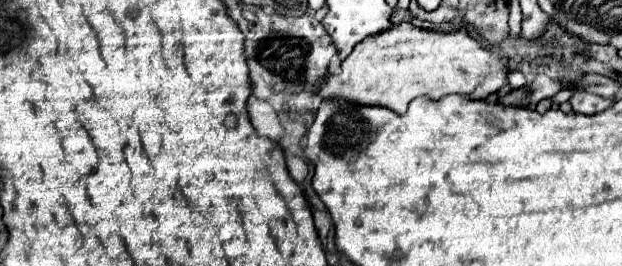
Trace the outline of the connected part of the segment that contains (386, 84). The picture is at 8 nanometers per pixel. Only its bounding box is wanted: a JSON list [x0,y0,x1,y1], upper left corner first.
[318,24,508,114]

